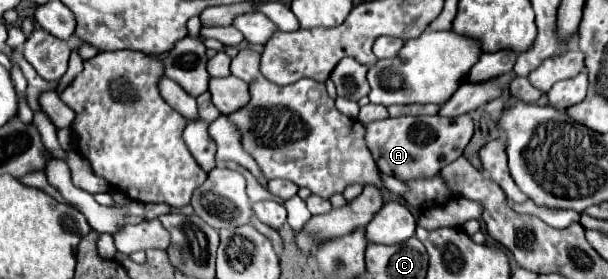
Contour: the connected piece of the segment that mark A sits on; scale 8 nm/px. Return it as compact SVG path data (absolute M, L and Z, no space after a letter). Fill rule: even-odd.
M461 114L455 118L443 116L399 116L385 118L363 124L365 142L371 150L375 164L387 176L395 176L401 182L411 182L417 178L431 180L441 172L447 164L457 160L467 142L473 136L473 120L469 114Z

